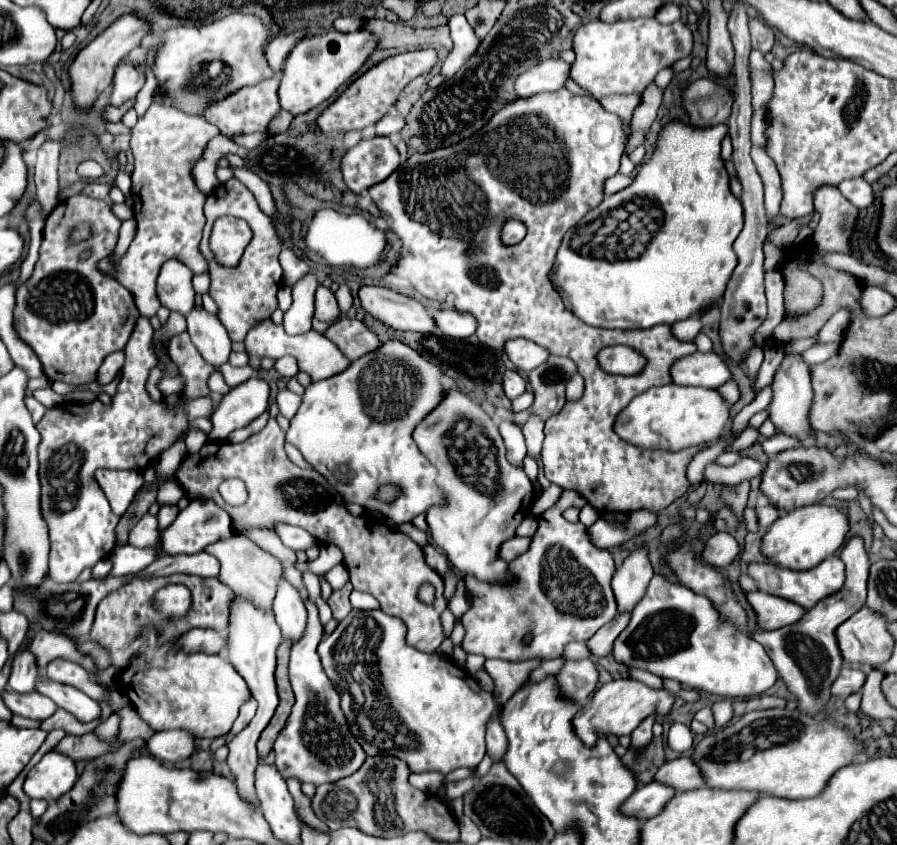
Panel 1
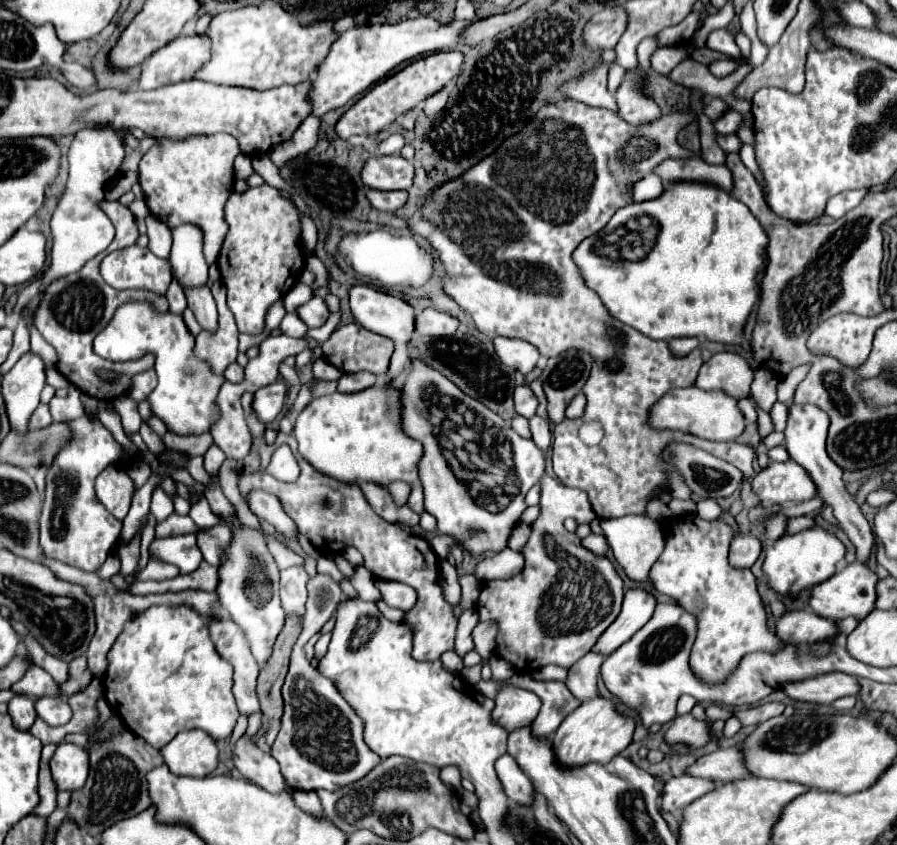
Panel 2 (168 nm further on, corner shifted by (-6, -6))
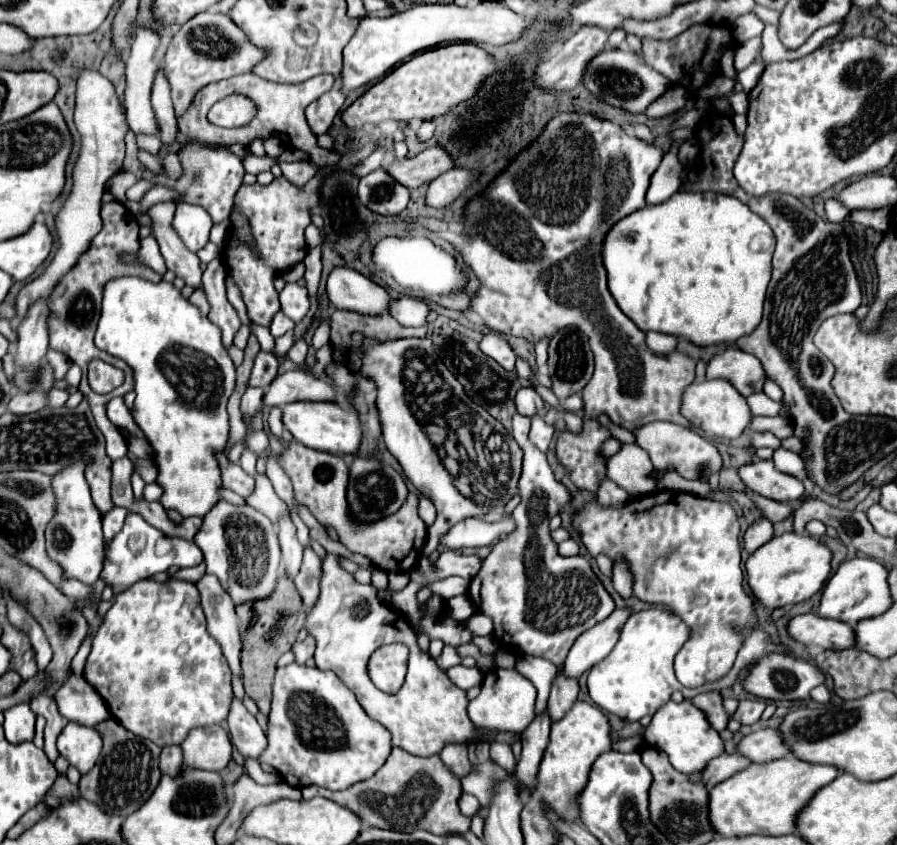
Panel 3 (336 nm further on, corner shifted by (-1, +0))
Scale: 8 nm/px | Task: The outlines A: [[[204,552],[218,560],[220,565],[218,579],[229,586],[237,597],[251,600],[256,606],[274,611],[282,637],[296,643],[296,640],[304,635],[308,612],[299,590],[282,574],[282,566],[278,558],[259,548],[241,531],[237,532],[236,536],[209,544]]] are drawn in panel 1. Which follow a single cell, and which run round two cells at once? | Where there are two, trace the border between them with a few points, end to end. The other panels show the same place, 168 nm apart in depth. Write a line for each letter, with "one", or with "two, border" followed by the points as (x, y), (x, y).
A: two, border (282, 575), (279, 577), (275, 588), (272, 608)

